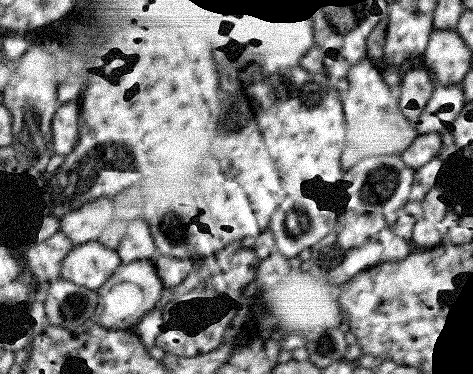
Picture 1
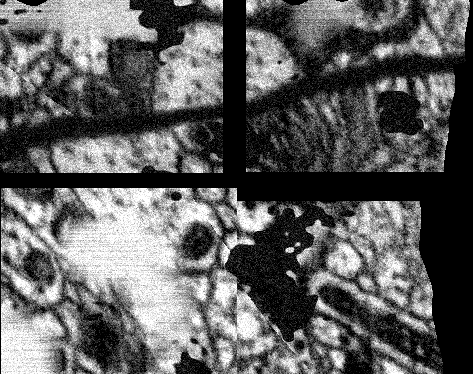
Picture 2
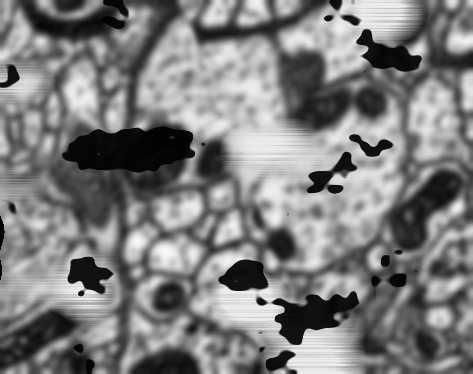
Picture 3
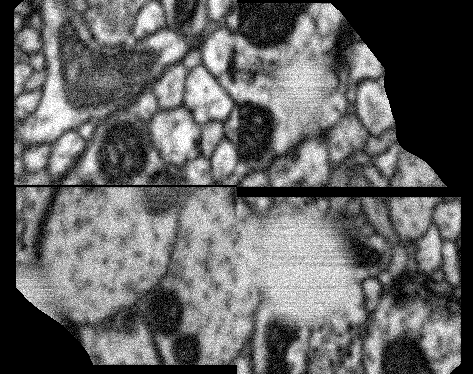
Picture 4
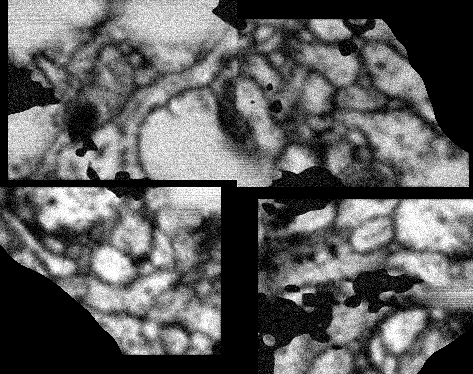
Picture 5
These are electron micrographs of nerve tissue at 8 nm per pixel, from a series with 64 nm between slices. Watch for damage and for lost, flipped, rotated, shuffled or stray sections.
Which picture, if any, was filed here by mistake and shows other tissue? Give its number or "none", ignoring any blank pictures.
5

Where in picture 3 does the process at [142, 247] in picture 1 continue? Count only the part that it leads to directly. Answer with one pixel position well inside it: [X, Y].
[229, 229]

